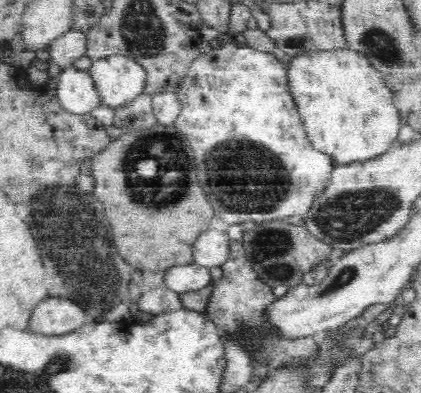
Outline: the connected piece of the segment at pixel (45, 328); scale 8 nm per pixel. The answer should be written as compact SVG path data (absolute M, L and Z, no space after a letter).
M46 298L34 308L28 330L34 334L61 337L78 330L87 321L86 313L76 303L62 298Z

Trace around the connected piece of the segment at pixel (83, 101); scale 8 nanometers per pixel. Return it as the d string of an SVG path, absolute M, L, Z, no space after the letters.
M72 66L62 69L57 77L55 96L65 111L82 115L100 106L100 97L88 71Z

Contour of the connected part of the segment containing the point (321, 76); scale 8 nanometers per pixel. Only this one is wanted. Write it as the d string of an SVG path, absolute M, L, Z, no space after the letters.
M348 49L308 53L289 66L292 95L312 146L328 154L334 164L364 162L384 154L404 125L382 75L362 53Z

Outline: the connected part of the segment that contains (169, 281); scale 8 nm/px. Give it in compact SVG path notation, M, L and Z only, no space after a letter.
M195 262L169 268L164 278L168 288L180 293L204 288L212 282L210 268L200 266Z

